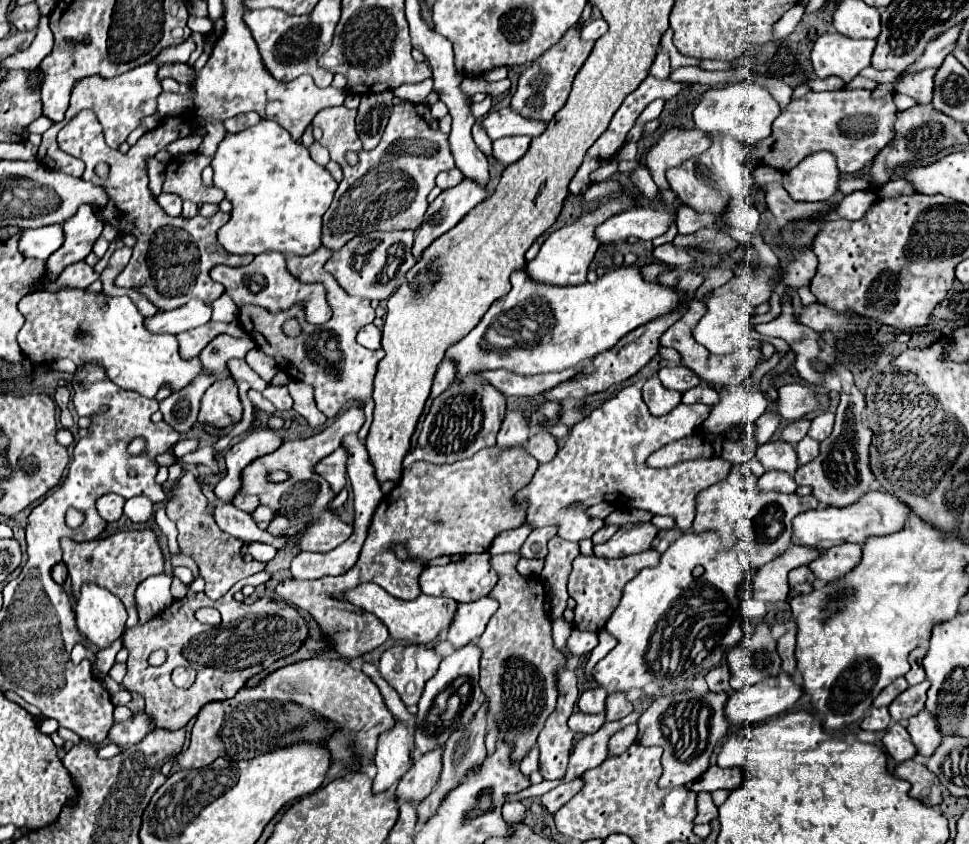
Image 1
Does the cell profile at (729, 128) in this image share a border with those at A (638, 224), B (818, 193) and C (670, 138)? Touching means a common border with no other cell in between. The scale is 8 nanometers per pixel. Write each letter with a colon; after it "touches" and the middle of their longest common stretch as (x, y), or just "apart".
A: apart
B: apart
C: touches (702, 130)

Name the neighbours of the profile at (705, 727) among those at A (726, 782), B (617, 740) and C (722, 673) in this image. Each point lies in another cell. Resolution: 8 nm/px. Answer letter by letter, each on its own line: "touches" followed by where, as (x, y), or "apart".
A: touches (699, 777)
B: touches (637, 731)
C: touches (719, 691)

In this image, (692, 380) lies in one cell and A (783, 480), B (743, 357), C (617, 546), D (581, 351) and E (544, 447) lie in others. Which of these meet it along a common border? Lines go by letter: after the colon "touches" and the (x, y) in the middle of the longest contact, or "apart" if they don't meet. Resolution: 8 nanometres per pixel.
A: apart
B: touches (693, 372)
C: apart
D: apart
E: apart

